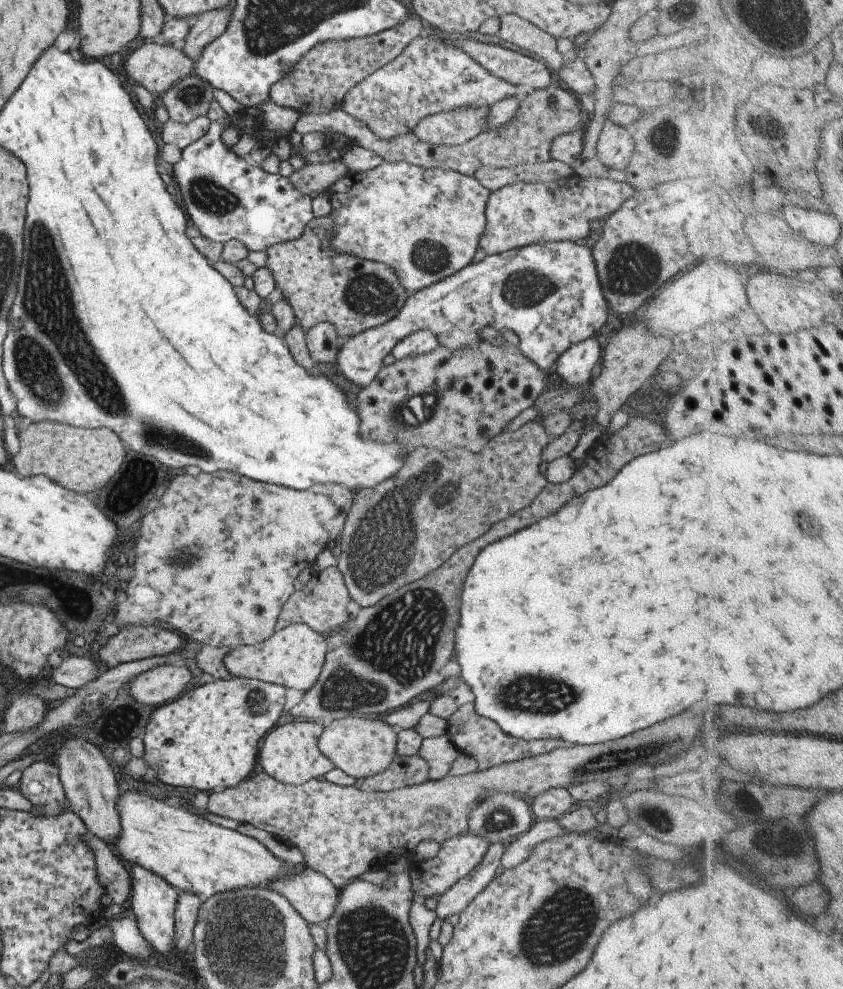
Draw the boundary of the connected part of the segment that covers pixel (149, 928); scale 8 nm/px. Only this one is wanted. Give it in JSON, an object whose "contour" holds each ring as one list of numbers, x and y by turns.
{"contour":[[137,863,131,864,130,869,131,910,135,915,135,922,140,930,140,935,147,943,151,944,157,956,163,956,167,962,185,961,190,952,179,955,176,949,172,948,172,942,174,941,174,910,177,904,178,891,169,886,160,876,139,866]]}

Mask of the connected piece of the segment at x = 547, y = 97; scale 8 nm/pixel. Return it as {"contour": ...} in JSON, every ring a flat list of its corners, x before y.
{"contour":[[553,82,545,88,535,89,530,94,526,94,518,102,516,114,506,123,481,131,471,140,465,141,463,145,447,146,424,143,412,131,390,139,382,139,376,137,376,134,373,134,366,124,360,123,340,108,331,109,321,114,313,112,311,115,299,115,293,130,303,136,309,132,328,132,329,134,338,132,348,137,351,143,376,152,385,162,405,161,424,169,439,167,473,177,473,172,477,170,477,167,483,165,493,168,511,168,525,163,547,162,550,160,548,148,553,138,560,134,581,130,583,123,583,117,575,98,567,90,563,90]]}

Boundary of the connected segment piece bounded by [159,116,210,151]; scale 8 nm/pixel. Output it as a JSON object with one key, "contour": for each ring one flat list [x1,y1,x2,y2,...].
{"contour":[[206,116,196,117,187,123,176,123,167,119,161,126,163,143,171,143,182,151,188,144,195,142,208,129,209,120]]}

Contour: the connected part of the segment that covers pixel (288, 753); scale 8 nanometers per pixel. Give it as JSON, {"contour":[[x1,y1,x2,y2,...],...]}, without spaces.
{"contour":[[285,719,278,723,271,732,265,734,261,748,258,748,257,762,261,770,284,785,300,785,308,780,323,777,334,766,318,749,317,739,322,730,323,726,307,719]]}

